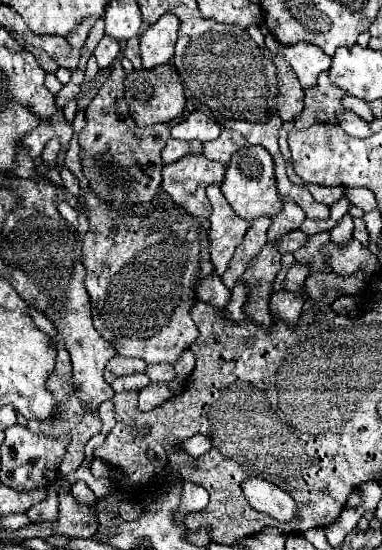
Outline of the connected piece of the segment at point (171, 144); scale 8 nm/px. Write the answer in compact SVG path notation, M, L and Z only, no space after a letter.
M170 138L162 150L162 160L164 164L172 164L176 160L180 160L182 156L186 154L192 154L192 152L202 152L202 144L200 142L184 142L184 140L174 140Z

